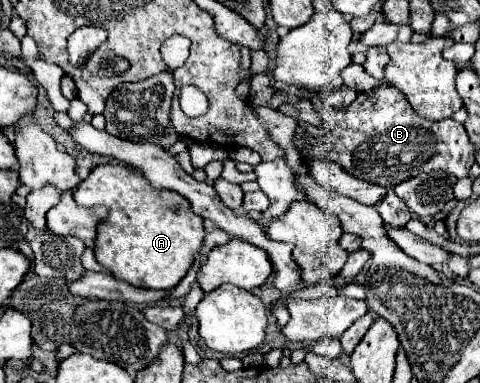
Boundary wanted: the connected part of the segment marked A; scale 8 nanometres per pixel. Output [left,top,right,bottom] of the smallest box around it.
[73,164,203,290]

